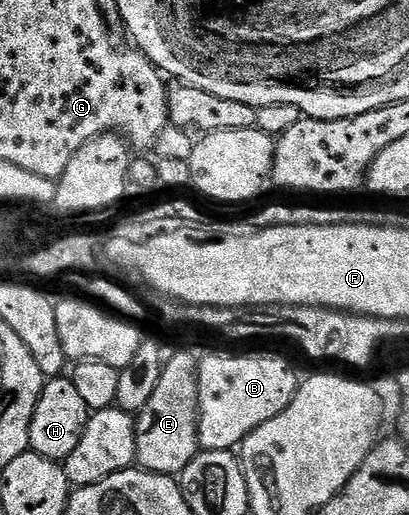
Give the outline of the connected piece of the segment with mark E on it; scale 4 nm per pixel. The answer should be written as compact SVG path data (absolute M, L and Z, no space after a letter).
M178 352L162 365L160 382L156 382L156 390L152 398L148 398L144 410L136 413L136 452L134 459L137 467L144 472L155 472L161 476L181 477L184 466L192 462L199 454L198 446L198 362L199 357L190 352Z

